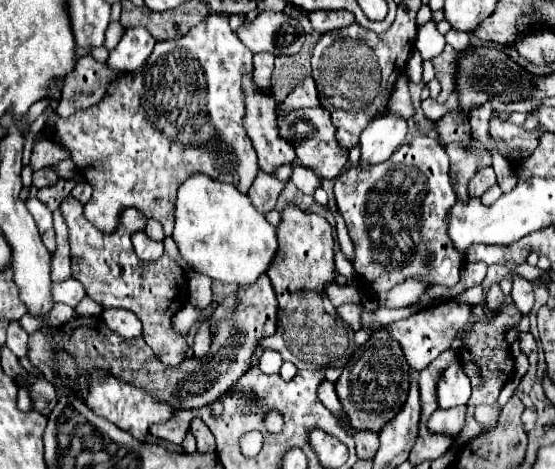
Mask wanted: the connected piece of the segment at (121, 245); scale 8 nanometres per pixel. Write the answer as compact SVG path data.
M68 196L60 206L66 224L68 240L72 248L72 276L84 284L86 294L102 308L126 308L132 310L142 322L142 338L154 350L154 354L168 366L176 366L186 358L188 334L178 334L172 326L174 316L188 302L188 278L184 268L164 254L156 262L144 262L136 256L130 236L146 226L146 218L136 208L124 208L120 212L120 224L116 232L100 232L82 214L82 204Z

